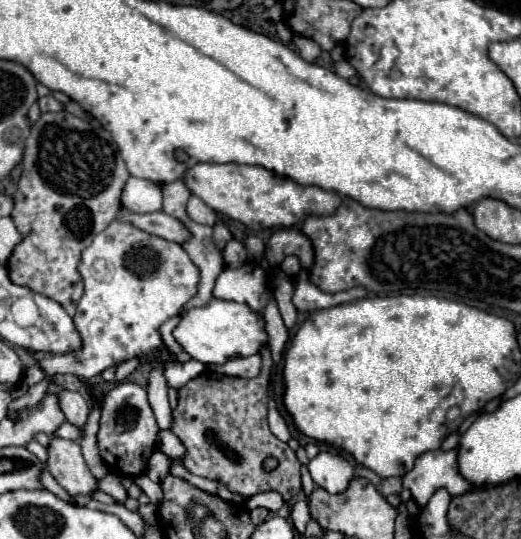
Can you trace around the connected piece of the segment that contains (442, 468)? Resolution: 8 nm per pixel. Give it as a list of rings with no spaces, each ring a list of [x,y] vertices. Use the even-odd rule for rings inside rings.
[[[430,450],[416,458],[410,472],[404,474],[402,486],[412,492],[414,502],[424,508],[432,494],[446,488],[450,496],[460,496],[472,488],[460,474],[456,466],[456,450]]]

